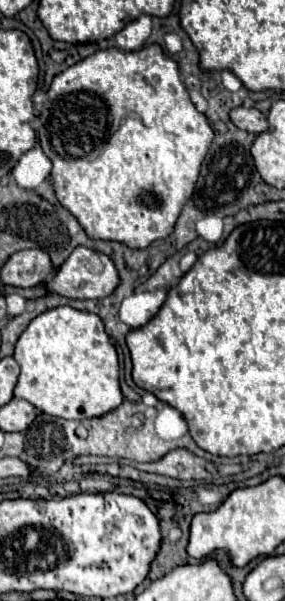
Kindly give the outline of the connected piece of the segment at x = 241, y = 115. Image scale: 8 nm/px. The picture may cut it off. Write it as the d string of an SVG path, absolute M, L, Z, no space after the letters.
M234 108L230 110L230 120L234 126L238 126L240 130L246 130L250 134L260 134L268 128L266 116L262 112L258 112L256 108Z

